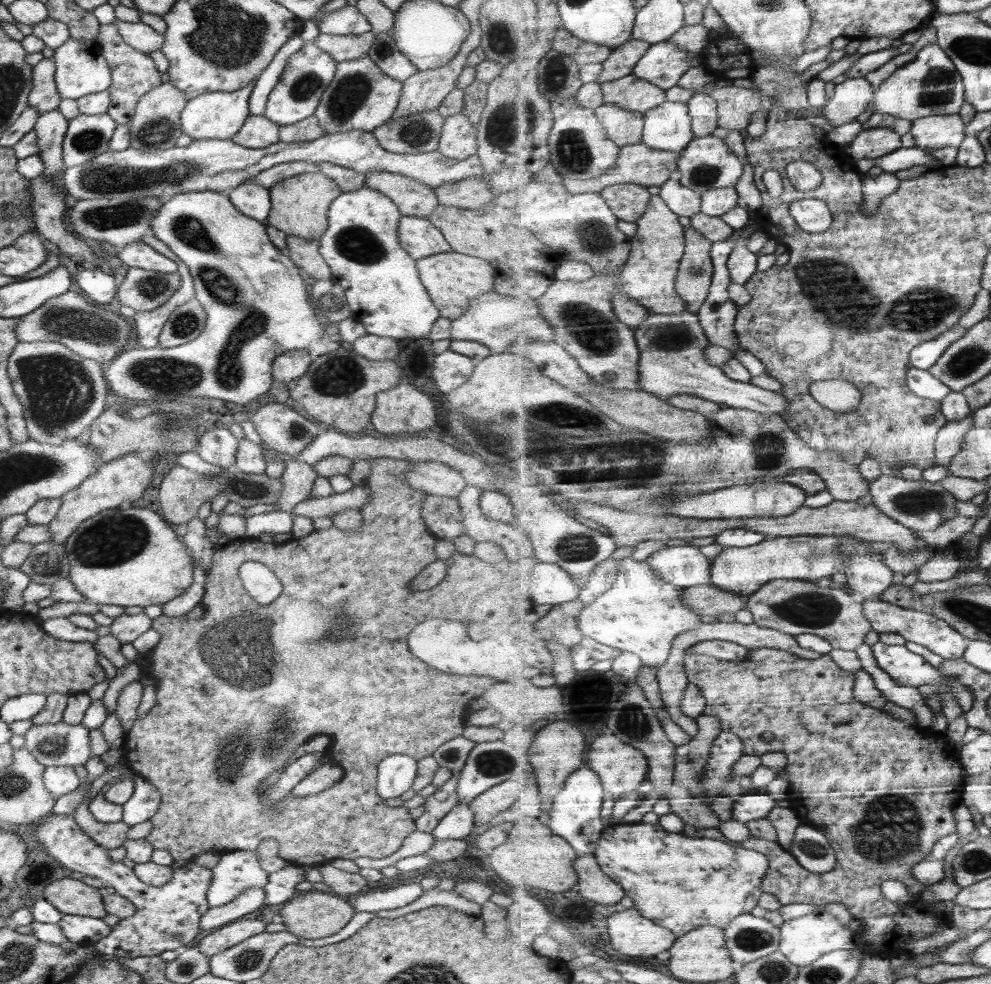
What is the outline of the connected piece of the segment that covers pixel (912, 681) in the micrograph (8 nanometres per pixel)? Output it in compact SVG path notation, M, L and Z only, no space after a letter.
M882 640L878 641L873 646L873 649L880 666L902 686L921 688L924 686L936 686L936 688L945 688L957 696L965 712L972 710L972 706L974 706L974 694L972 694L972 690L968 686L965 686L964 681L958 677L944 675L940 669L936 668L927 658L924 658L924 656L908 650L905 645L890 645Z

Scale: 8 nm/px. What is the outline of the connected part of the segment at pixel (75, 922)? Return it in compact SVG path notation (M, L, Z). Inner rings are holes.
M63 915L58 922L62 934L70 942L92 945L100 938L106 936L111 927L100 918L90 916Z

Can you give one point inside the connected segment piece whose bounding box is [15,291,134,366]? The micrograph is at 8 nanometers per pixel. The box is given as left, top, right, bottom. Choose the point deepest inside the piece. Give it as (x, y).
(85, 328)

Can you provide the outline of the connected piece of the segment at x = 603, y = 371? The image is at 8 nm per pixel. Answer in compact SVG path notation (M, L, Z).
M654 195L649 209L637 225L637 235L632 238L632 256L616 272L618 276L600 272L584 282L556 280L548 293L538 299L542 314L558 332L556 342L573 354L582 368L607 388L642 389L641 351L636 331L617 316L614 297L618 294L634 297L657 314L688 311L688 303L681 297L677 284L687 249L686 227L680 224L680 215L660 195Z

